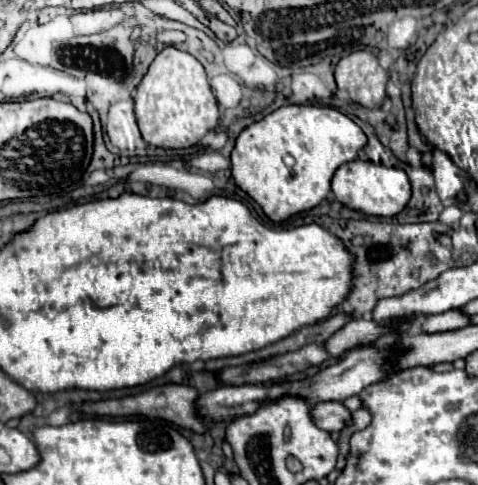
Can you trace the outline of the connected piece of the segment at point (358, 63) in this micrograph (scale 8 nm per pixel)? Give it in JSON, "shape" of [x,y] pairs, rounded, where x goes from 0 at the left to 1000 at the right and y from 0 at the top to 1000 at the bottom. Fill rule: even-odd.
{"shape":[[[793,99],[751,101],[718,118],[701,138],[701,167],[759,221],[793,221],[805,204],[810,146],[793,134]]]}

